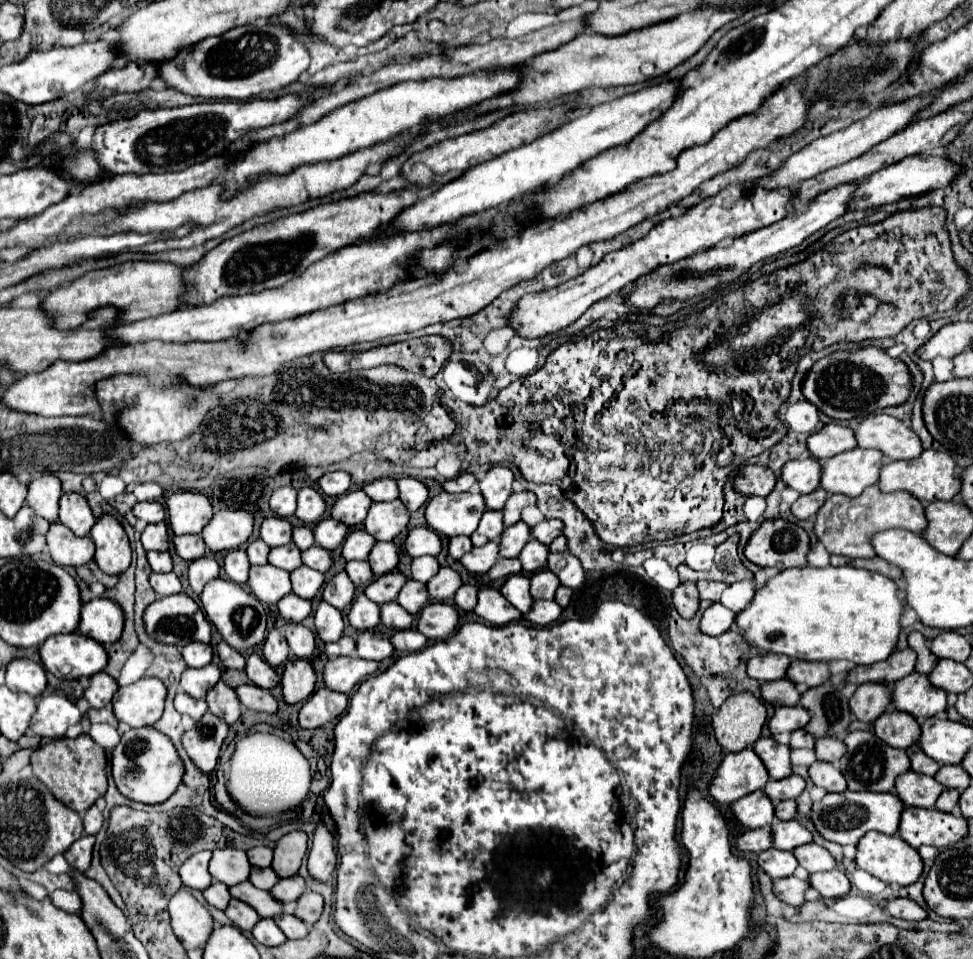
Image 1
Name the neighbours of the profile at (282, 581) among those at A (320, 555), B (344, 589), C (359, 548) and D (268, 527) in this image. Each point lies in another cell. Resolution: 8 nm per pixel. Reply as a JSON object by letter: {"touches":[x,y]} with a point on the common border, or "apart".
{"A":"apart","B":"apart","C":"apart","D":"apart"}

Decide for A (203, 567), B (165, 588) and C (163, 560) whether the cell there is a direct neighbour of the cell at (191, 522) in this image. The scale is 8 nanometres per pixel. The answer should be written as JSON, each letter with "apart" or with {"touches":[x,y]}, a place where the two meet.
{"A":"apart","B":"apart","C":"apart"}

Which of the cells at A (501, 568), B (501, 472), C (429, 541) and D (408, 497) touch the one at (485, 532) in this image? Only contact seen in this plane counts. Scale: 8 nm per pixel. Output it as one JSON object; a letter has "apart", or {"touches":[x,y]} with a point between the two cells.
{"A":"apart","B":{"touches":[494,509]},"C":"apart","D":"apart"}

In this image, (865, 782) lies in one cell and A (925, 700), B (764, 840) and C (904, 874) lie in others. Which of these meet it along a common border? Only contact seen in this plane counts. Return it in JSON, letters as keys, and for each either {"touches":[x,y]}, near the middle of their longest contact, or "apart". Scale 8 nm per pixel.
{"A":"apart","B":"apart","C":"apart"}

